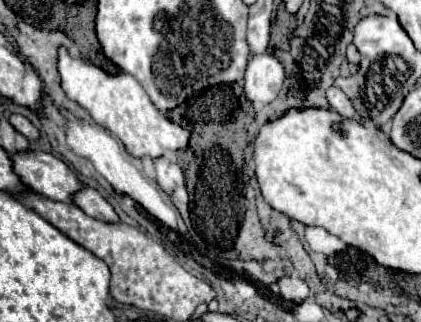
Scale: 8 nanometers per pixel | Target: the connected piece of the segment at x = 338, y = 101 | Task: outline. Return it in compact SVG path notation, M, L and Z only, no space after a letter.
M336 86L328 88L326 98L330 102L330 108L334 108L336 112L340 112L344 118L354 118L356 110L352 108L352 100L348 100L348 96L344 96L344 92L340 88L336 88Z

